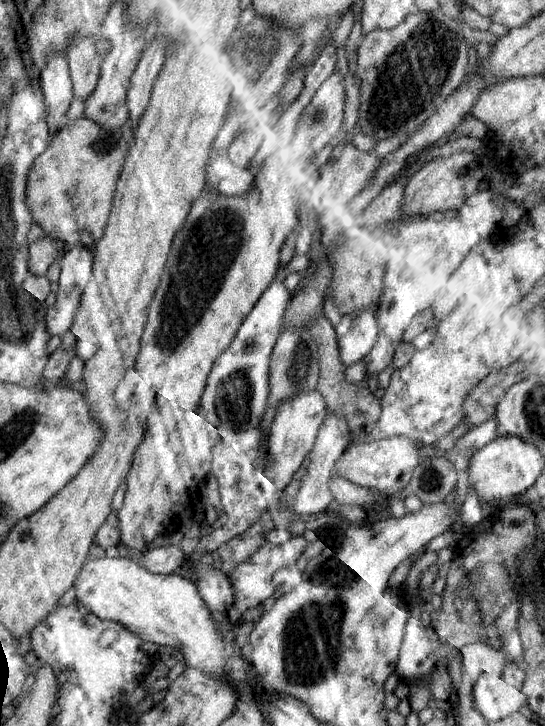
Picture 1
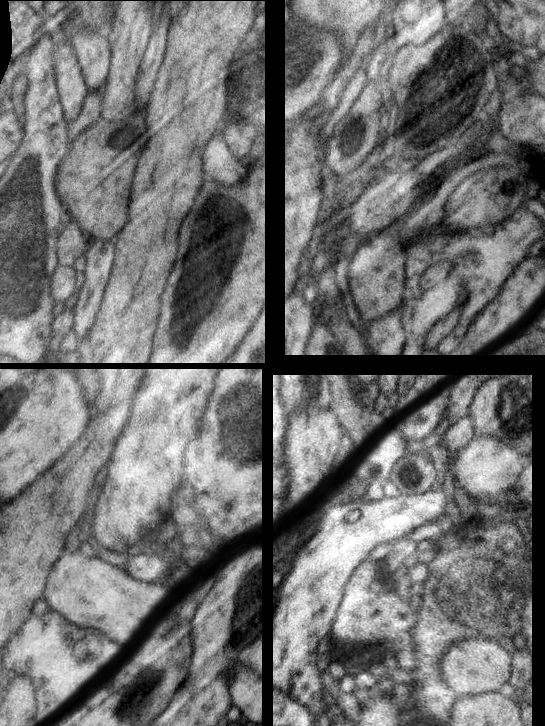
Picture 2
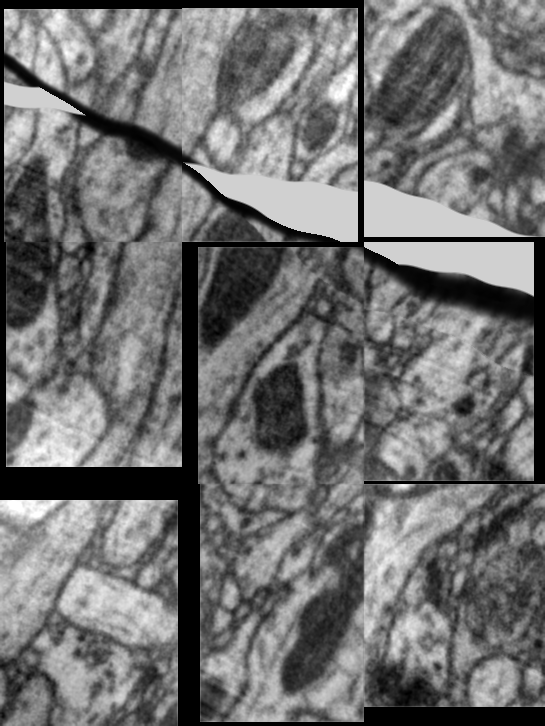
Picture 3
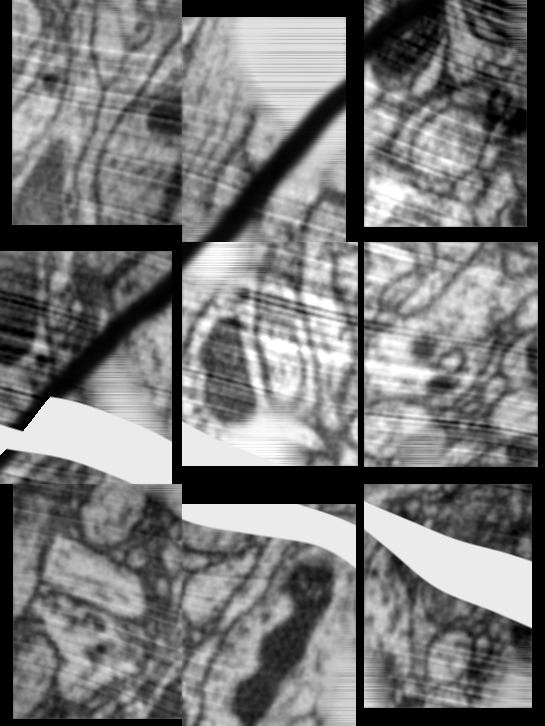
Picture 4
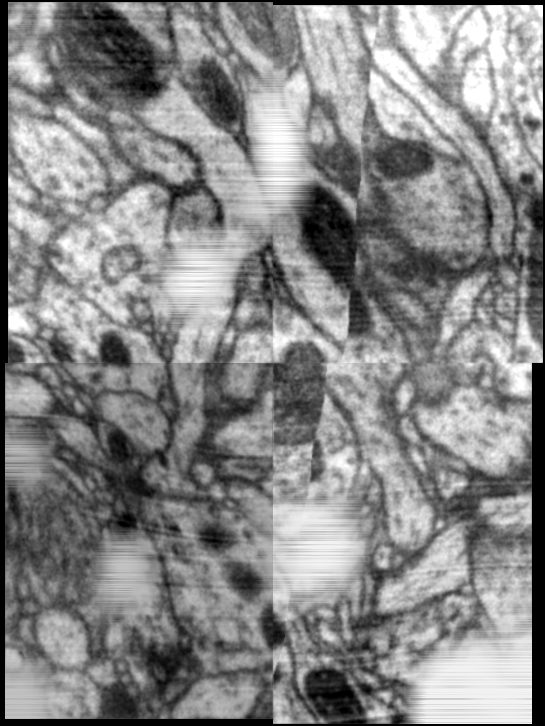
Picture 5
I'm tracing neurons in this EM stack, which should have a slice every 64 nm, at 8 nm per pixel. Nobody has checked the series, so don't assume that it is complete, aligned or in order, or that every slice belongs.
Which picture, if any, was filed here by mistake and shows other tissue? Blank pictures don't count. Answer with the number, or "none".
none

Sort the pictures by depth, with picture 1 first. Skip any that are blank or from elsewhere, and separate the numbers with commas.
1, 2, 3, 4, 5

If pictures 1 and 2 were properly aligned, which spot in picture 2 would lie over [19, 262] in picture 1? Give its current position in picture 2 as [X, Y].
[49, 255]

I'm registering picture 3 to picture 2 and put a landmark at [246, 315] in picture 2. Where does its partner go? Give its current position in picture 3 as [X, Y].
[282, 321]

